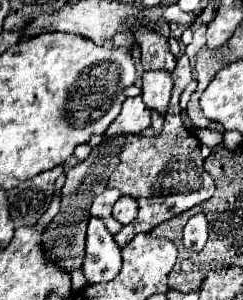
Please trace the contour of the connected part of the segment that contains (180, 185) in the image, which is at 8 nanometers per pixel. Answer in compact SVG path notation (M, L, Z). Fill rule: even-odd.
M186 55L178 57L172 81L174 89L162 133L158 137L142 137L142 135L126 137L126 147L120 153L120 165L108 181L108 187L116 187L124 195L132 195L140 205L140 222L126 225L120 229L120 233L114 235L114 240L120 247L124 247L126 241L130 241L134 235L148 233L156 225L192 209L198 203L204 203L216 191L214 179L202 167L204 159L200 155L200 141L196 143L196 135L192 135L184 127L180 117L180 105L178 105L180 93L192 81L192 69Z

